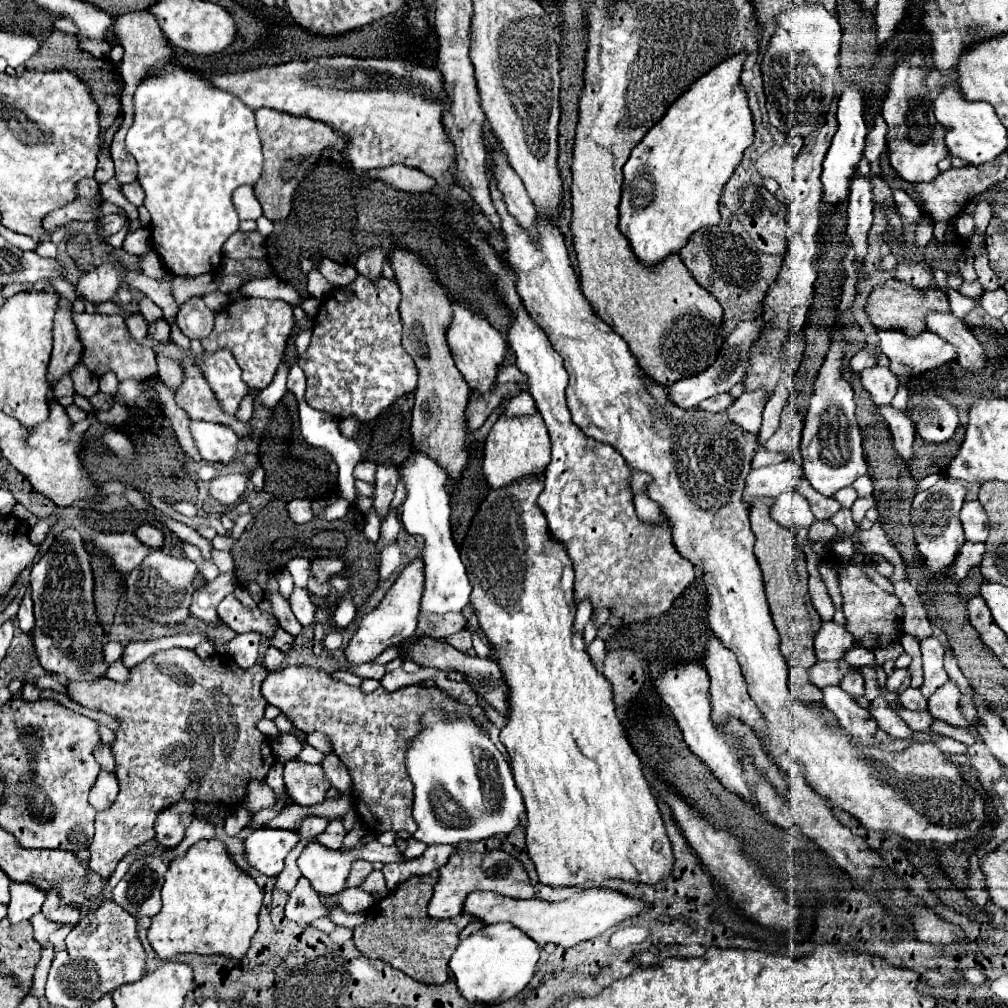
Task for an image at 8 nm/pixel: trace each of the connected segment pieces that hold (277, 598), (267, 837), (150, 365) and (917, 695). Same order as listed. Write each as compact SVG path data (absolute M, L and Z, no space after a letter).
M274 590L274 592L264 592L264 600L270 602L272 612L274 612L278 624L280 624L286 632L290 632L292 636L298 636L298 634L302 632L300 622L296 622L296 616L292 616L292 610L288 608L288 600L286 600L278 590Z
M260 828L244 840L244 856L260 874L278 876L284 868L286 854L296 846L300 836L290 830Z
M76 314L74 324L82 342L80 362L90 370L92 376L102 376L104 372L114 372L120 382L136 380L144 382L156 374L156 356L152 348L144 348L144 344L136 344L132 336L128 336L128 328L124 324L124 316L106 316L106 314Z
M906 688L902 694L900 694L900 702L902 702L902 706L904 708L908 708L908 710L926 710L926 698L922 696L922 692L920 690L916 690L916 688Z

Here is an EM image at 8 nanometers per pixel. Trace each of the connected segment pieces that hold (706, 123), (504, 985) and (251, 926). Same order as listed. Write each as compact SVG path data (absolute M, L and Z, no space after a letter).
M738 52L724 60L724 64L712 68L692 84L676 104L668 108L660 124L648 132L642 144L630 152L628 162L624 164L624 184L622 184L622 202L620 202L620 232L628 238L634 254L640 262L654 266L672 252L680 252L692 232L718 224L718 200L724 184L730 180L732 172L742 162L744 150L754 140L752 112L748 108L746 90L740 86L740 72L746 60L746 52Z
M492 924L464 938L452 954L448 968L454 974L458 992L468 1002L494 1004L514 998L534 976L540 946L512 924Z
M200 840L188 848L184 858L170 862L162 886L162 910L152 916L148 942L160 960L176 954L244 958L258 930L262 890L228 858L218 840Z

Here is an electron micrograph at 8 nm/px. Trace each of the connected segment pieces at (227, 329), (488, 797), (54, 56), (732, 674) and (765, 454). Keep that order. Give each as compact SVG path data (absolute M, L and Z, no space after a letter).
M242 298L230 302L224 310L216 314L216 326L210 336L202 340L202 348L210 354L218 350L230 350L236 356L236 362L240 364L242 380L251 390L261 391L272 382L276 374L292 326L294 312L288 302L266 298Z
M434 710L434 712L426 712L424 716L424 730L410 742L408 750L406 750L406 768L408 768L408 774L414 782L414 820L418 822L418 830L414 834L416 840L432 846L432 844L460 844L460 842L482 842L482 840L488 840L492 836L508 836L512 834L518 826L524 826L526 822L526 816L524 816L524 804L522 804L522 796L520 792L516 790L516 784L512 780L512 768L510 764L502 758L502 754L496 750L496 746L490 742L490 736L480 732L480 728L470 722L468 718L464 720L462 716L458 714L452 714L448 718L448 714L444 714L442 710Z
M54 30L40 46L40 50L26 62L26 68L28 70L38 70L38 72L54 72L54 70L70 70L74 72L78 78L82 78L84 82L90 84L92 88L92 96L100 108L100 126L102 126L102 140L104 140L104 132L112 126L112 122L118 118L118 110L120 110L120 98L118 98L118 92L122 88L120 82L114 82L112 74L114 74L114 64L108 62L106 58L94 58L86 52L80 50L78 46L78 40L76 36L72 34L66 34L66 32L60 32L60 30Z
M710 634L710 638L706 640L702 662L704 662L704 666L706 666L706 670L708 670L708 676L710 676L708 694L710 694L710 704L712 704L712 718L716 720L716 724L722 726L728 718L736 716L736 718L740 718L742 722L746 722L756 734L762 734L764 718L762 718L762 714L758 712L754 700L748 696L746 682L744 682L744 678L742 678L738 660L736 660L736 656L734 656L728 648L724 648L724 644L716 638L716 634Z
M760 446L758 452L756 452L756 456L754 456L752 468L776 464L776 462L782 462L782 460L786 460L786 458L788 458L788 454L784 454L784 452L772 452L772 450L766 450L764 446Z

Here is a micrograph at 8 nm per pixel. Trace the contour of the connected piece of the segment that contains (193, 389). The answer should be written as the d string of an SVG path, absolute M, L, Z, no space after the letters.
M189 357L184 358L184 370L186 378L180 390L176 392L176 404L186 410L186 414L192 420L206 420L206 422L216 422L232 428L236 436L248 438L252 432L250 422L240 422L234 414L226 414L220 410L220 404L216 404L216 396L212 388L208 388L208 382L204 380L204 374L200 368L196 368Z

